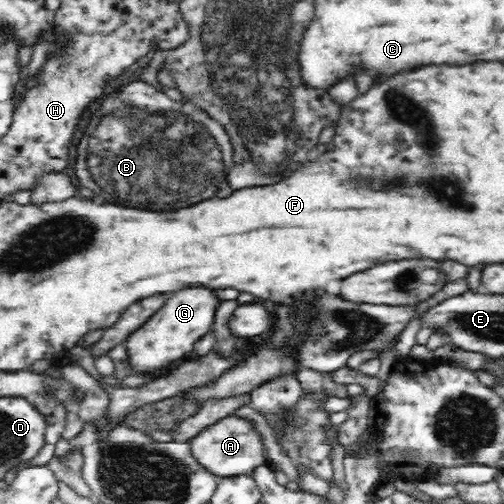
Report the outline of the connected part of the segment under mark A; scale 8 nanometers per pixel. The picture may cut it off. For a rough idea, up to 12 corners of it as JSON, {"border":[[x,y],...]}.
{"border":[[224,416],[189,443],[218,477],[267,464],[261,433],[244,416]]}

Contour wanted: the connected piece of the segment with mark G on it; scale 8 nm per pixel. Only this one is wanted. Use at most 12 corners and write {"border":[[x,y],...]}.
{"border":[[206,287],[173,292],[124,343],[133,375],[192,352],[219,302]]}

